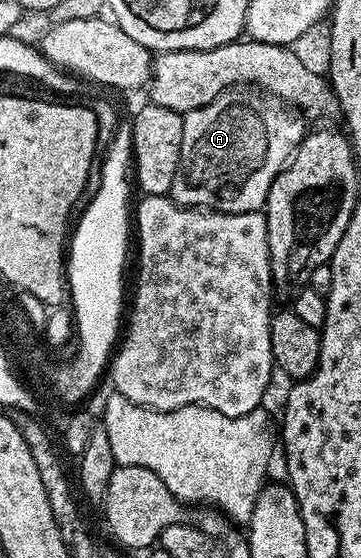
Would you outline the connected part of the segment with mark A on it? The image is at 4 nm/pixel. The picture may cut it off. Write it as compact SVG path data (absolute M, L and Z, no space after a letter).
M253 85L229 86L212 104L185 114L180 164L168 195L175 206L219 210L222 214L265 207L276 176L304 137L304 129L285 105L265 100L270 101Z

